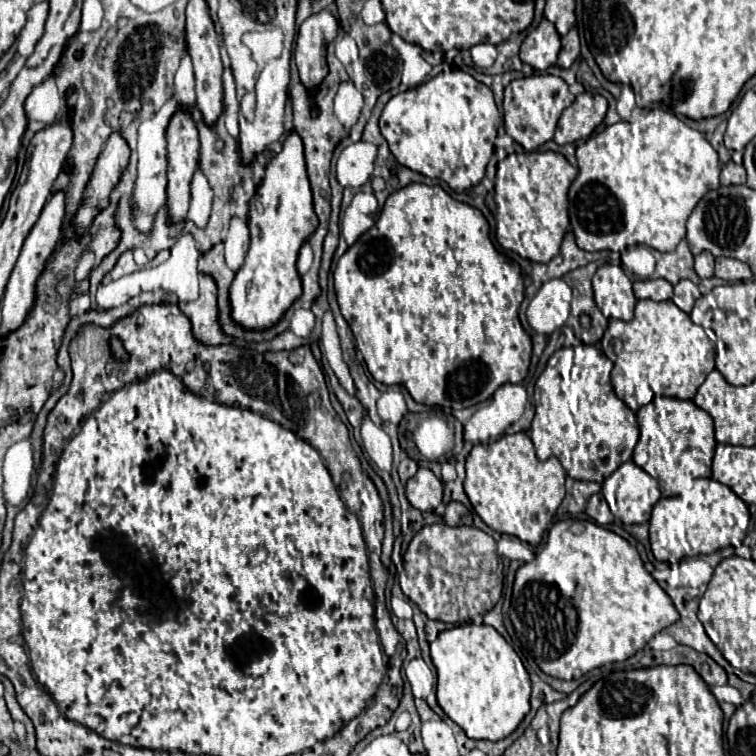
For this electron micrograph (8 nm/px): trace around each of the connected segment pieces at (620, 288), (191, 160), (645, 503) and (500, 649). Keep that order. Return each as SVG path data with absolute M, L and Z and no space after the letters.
M601 265L597 269L593 275L595 303L607 319L631 321L637 303L631 285L631 279L619 265Z
M179 109L173 113L167 125L167 151L169 151L169 169L167 169L167 209L171 223L183 221L189 211L189 183L195 173L197 161L199 161L199 137L197 137L197 127L193 123L193 117L189 111Z
M633 461L623 463L615 473L611 473L603 481L600 493L609 503L611 513L623 521L613 516L612 523L621 525L647 523L653 505L661 497L657 479L647 475Z
M457 625L441 631L431 643L437 669L437 701L469 739L499 741L511 735L529 713L531 681L515 649L489 625Z

